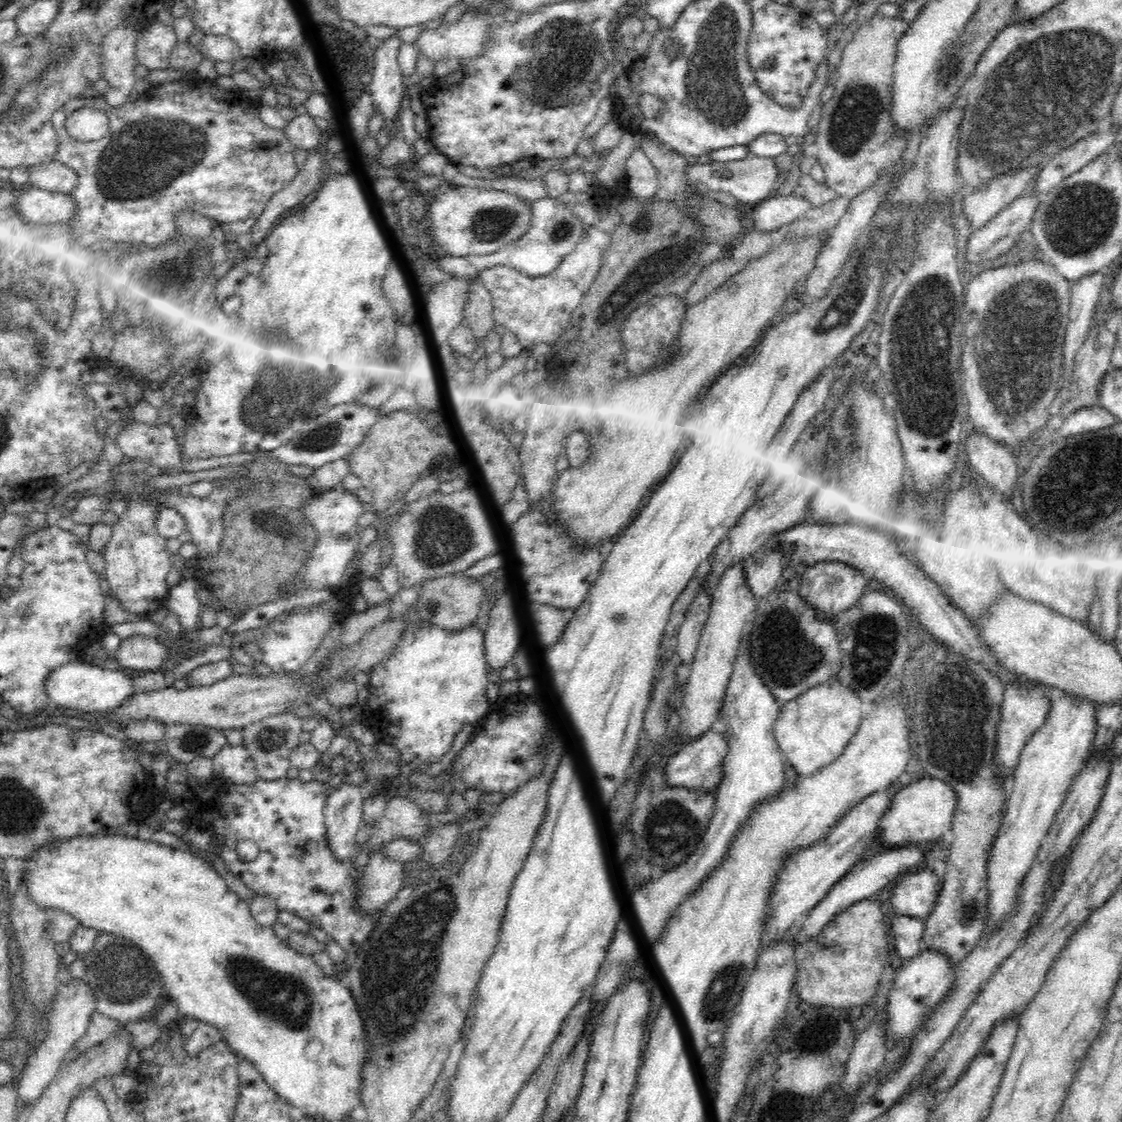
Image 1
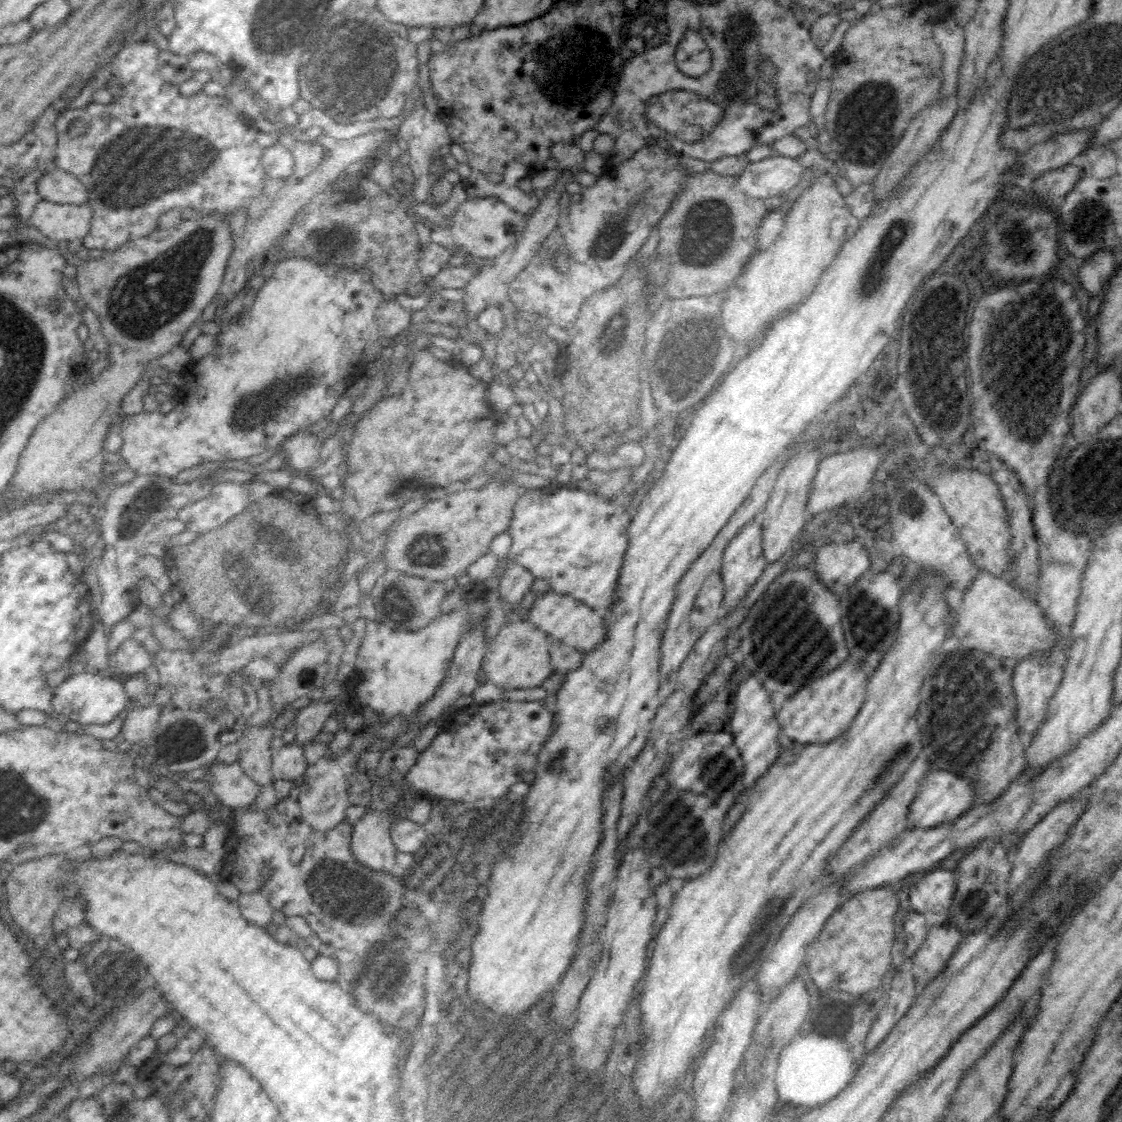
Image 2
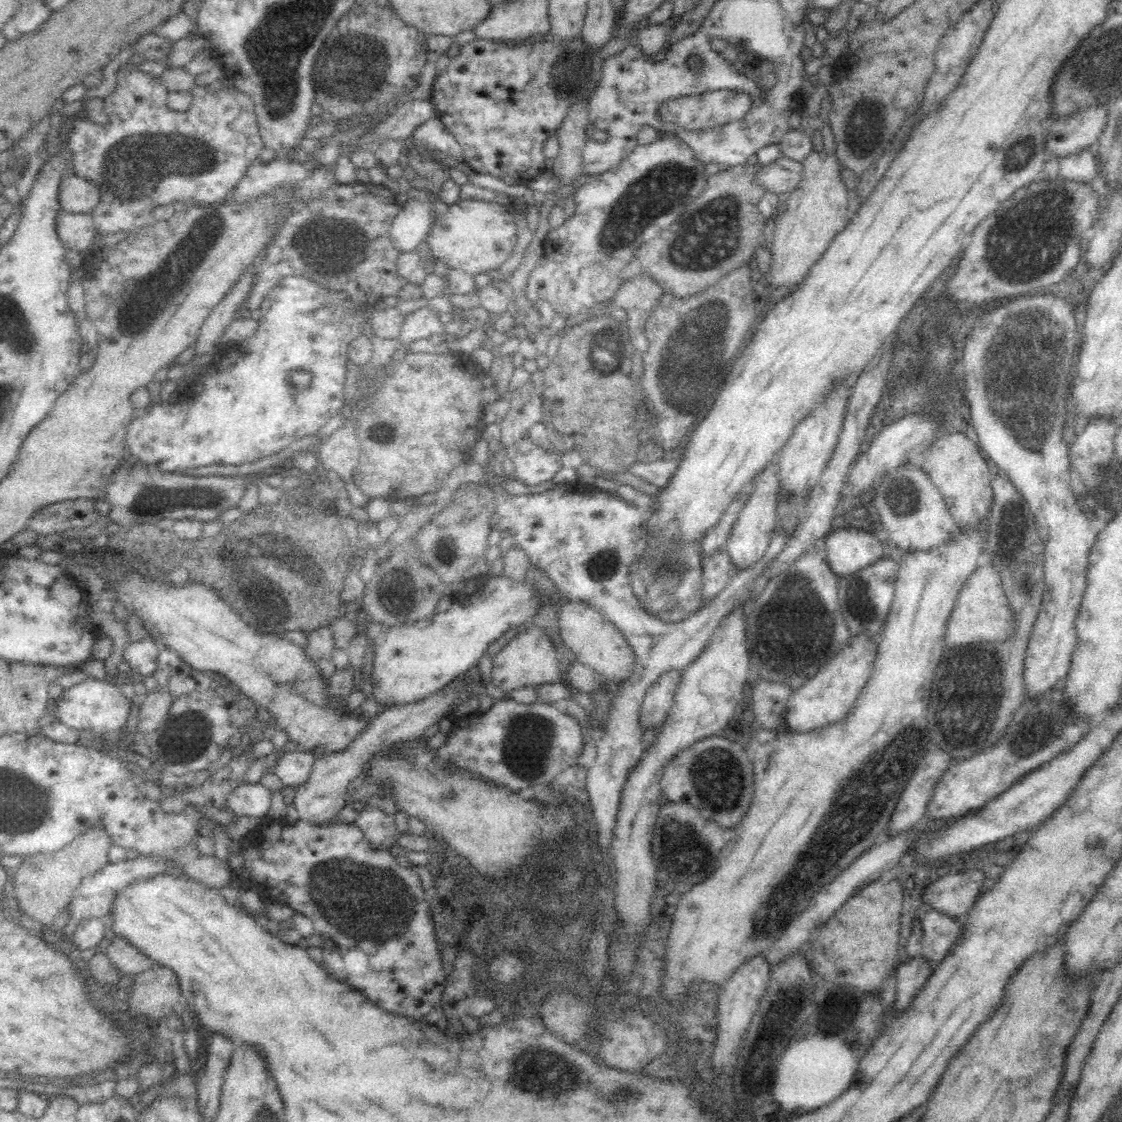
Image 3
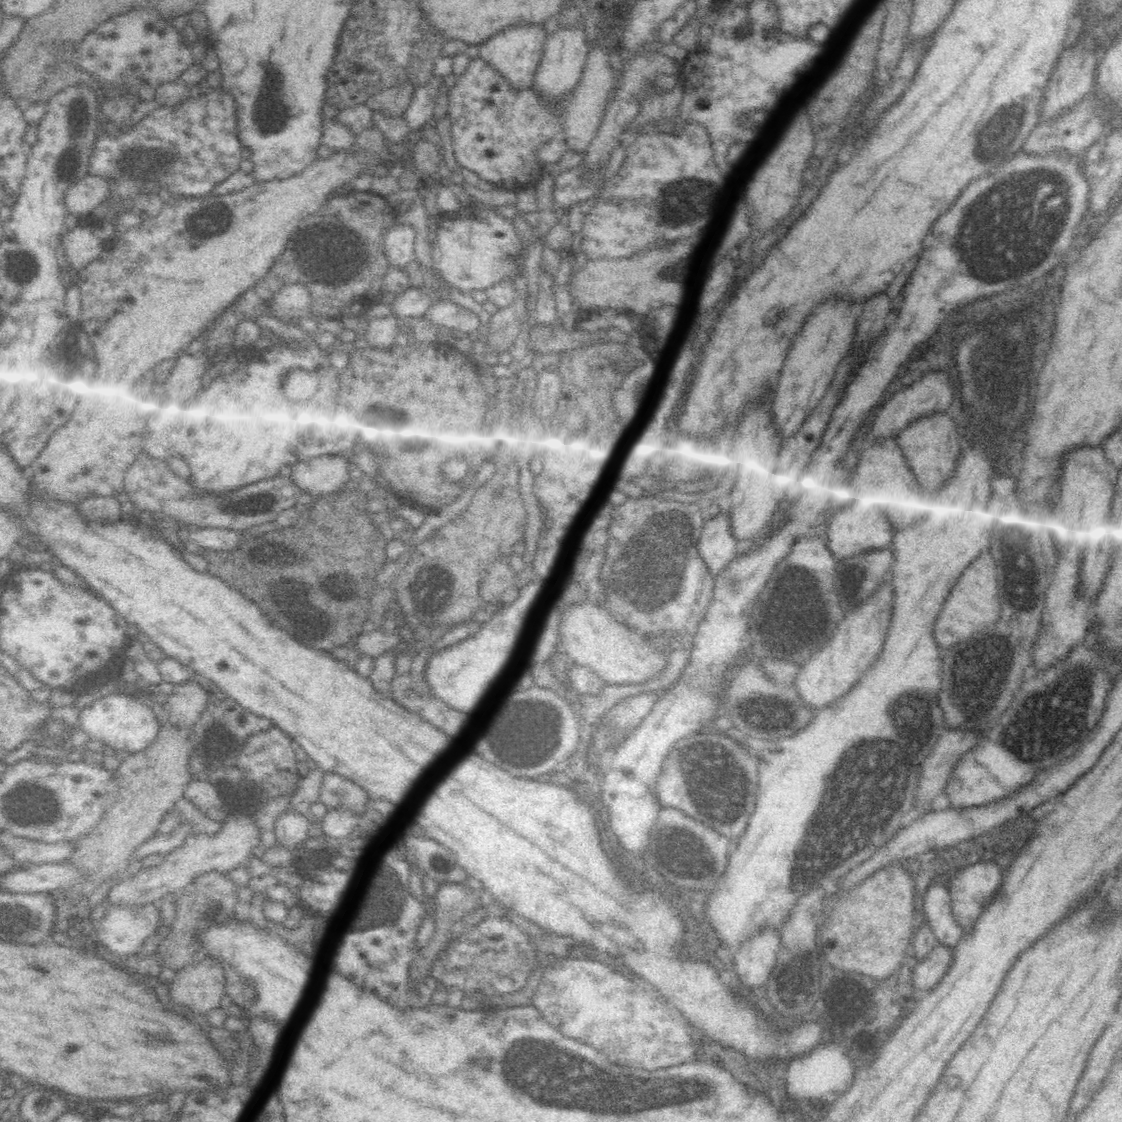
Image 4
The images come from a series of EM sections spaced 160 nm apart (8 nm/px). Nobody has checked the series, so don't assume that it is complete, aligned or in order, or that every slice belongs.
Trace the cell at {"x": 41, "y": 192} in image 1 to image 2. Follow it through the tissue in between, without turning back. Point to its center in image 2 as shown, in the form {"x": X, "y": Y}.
{"x": 69, "y": 223}

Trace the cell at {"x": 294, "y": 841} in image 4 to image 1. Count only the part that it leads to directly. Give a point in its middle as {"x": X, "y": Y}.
{"x": 233, "y": 762}

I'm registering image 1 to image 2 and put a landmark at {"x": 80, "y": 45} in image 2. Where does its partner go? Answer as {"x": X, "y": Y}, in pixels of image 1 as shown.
{"x": 89, "y": 37}

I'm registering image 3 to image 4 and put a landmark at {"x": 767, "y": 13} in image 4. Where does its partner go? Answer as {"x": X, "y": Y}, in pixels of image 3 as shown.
{"x": 750, "y": 0}

